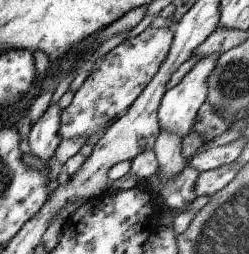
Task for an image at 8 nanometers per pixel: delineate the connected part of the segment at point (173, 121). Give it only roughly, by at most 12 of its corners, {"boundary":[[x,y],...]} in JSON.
{"boundary":[[219,55],[201,58],[157,110],[160,130],[193,131]]}

